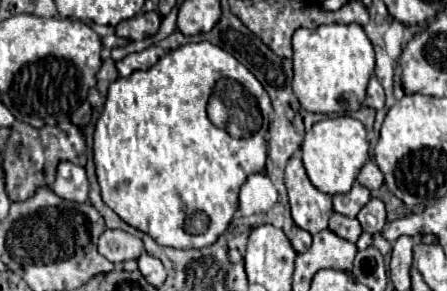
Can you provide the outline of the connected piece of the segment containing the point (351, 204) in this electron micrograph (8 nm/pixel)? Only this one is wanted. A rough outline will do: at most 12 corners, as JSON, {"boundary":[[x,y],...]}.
{"boundary":[[355,182],[349,194],[333,196],[333,210],[355,218],[371,198]]}

